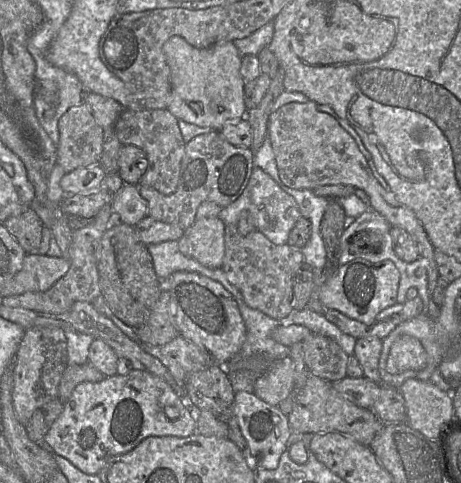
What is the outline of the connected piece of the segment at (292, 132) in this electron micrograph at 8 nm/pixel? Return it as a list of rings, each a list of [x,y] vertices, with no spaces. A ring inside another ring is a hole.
[[[314,101],[291,102],[270,115],[268,139],[273,148],[279,175],[286,186],[313,191],[319,186],[349,185],[364,190],[369,196],[372,209],[382,215],[392,227],[399,227],[409,233],[418,246],[420,256],[428,260],[428,291],[432,298],[440,275],[435,261],[435,249],[422,224],[411,209],[400,203],[390,190],[378,182],[356,141],[336,118],[320,111]]]

